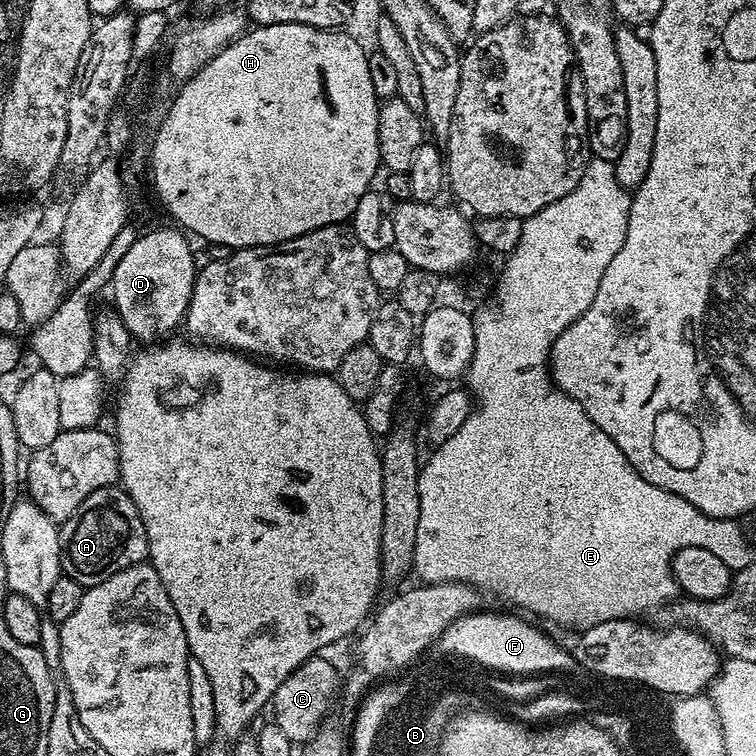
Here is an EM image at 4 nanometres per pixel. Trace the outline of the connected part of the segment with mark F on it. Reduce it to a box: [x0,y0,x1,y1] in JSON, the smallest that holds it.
[442,610,575,670]

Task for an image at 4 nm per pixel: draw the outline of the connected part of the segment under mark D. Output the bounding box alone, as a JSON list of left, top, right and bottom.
[110,227,198,344]

